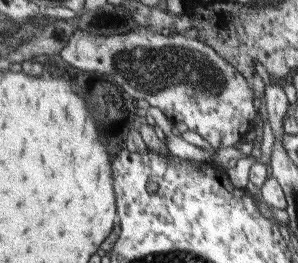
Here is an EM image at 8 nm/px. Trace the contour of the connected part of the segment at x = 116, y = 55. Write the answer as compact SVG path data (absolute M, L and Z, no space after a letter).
M146 26L109 36L75 29L60 55L79 72L105 73L129 96L147 100L175 123L184 122L189 131L200 134L215 149L233 146L255 128L250 81L199 39L177 33L165 36L158 29Z

